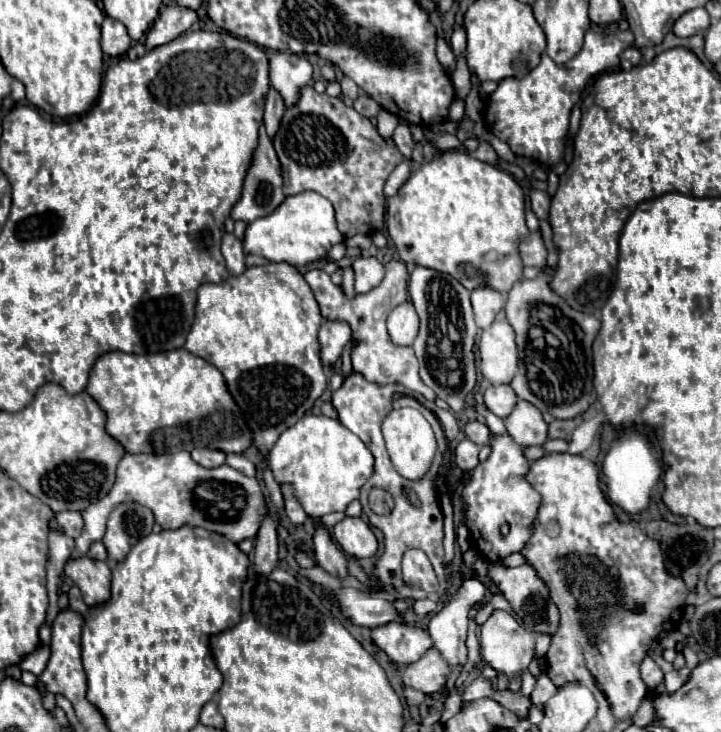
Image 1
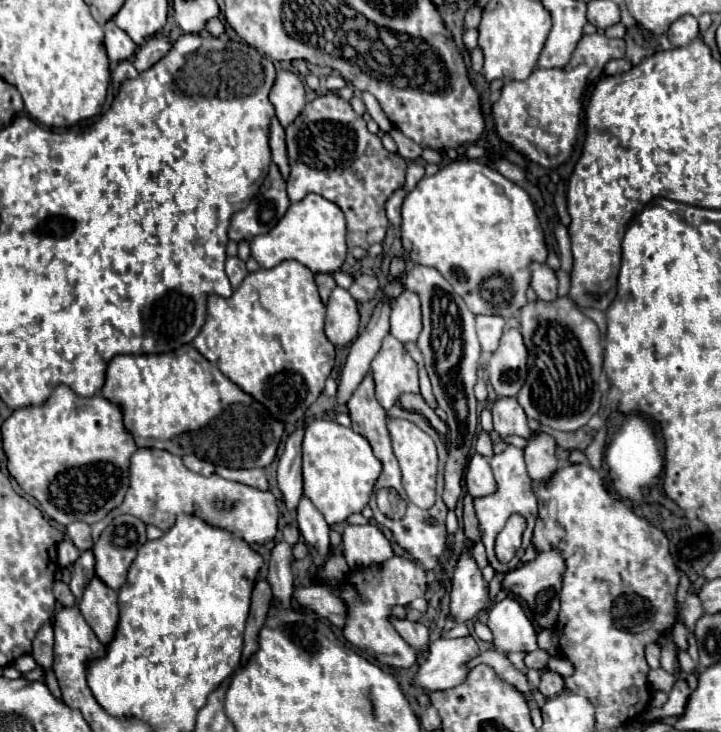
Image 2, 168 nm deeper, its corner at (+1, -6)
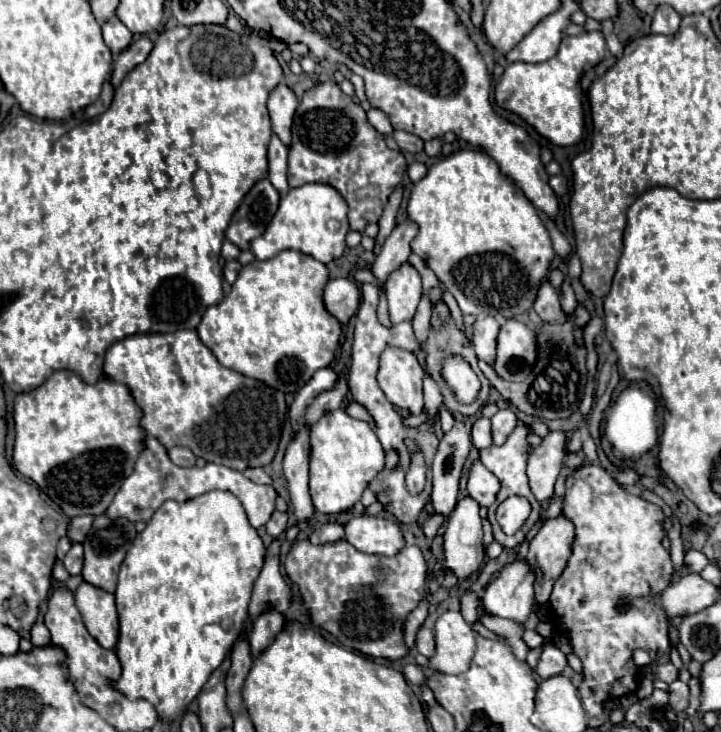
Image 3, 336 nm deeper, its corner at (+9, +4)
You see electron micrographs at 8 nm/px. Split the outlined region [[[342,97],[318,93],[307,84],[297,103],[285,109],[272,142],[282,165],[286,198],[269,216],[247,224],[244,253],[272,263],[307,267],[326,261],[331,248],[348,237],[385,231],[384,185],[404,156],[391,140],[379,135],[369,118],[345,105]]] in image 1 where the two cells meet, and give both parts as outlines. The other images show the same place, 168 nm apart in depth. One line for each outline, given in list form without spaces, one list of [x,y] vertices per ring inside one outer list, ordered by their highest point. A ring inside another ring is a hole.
[[[307,84],[301,89],[297,103],[285,109],[279,130],[272,142],[282,165],[285,196],[298,195],[303,191],[316,191],[329,199],[335,210],[339,232],[344,239],[348,239],[354,235],[370,236],[375,231],[385,231],[384,185],[390,173],[404,161],[404,156],[391,140],[385,140],[379,135],[369,118],[357,113],[355,108],[345,105],[342,97],[318,93],[311,84]]]
[[[303,191],[298,195],[286,196],[269,216],[248,223],[242,242],[246,254],[257,255],[272,263],[307,267],[321,260],[326,261],[331,248],[344,242],[344,237],[339,232],[331,201],[316,191]]]

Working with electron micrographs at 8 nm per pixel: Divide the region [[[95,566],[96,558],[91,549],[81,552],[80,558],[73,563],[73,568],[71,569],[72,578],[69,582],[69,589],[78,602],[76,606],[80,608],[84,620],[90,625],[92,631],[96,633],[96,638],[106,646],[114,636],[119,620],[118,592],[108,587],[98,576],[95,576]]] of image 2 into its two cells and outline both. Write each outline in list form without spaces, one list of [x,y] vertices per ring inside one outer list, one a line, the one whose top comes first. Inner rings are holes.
[[[91,549],[81,552],[80,558],[73,563],[69,589],[78,603],[82,600],[83,590],[85,590],[85,587],[87,587],[90,580],[95,576],[95,566],[96,558]]]
[[[94,576],[76,606],[96,638],[106,646],[114,636],[119,620],[118,592]]]

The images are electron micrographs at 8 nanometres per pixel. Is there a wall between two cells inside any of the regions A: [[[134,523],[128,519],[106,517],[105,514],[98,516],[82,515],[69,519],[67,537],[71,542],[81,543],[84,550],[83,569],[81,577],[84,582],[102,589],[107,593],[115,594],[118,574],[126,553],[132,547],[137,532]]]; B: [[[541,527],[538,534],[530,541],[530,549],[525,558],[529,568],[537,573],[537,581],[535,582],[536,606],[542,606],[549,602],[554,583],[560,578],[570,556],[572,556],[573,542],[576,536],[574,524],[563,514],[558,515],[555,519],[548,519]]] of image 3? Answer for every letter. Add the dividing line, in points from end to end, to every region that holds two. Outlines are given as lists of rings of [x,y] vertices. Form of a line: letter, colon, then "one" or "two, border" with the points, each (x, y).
A: two, border (94, 516), (90, 529), (82, 543)
B: one

